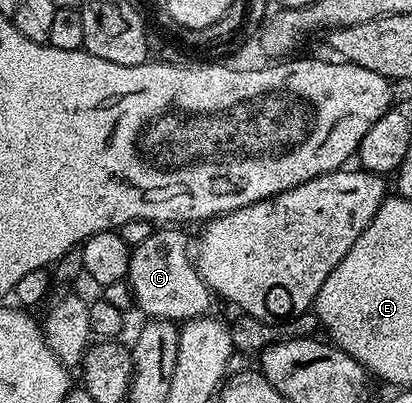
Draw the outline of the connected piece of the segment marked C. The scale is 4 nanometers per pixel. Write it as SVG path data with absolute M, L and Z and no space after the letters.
M157 227L146 242L132 249L126 281L132 291L135 307L140 307L145 317L153 320L183 322L207 316L213 311L214 293L198 274L187 234L176 228L179 227Z

